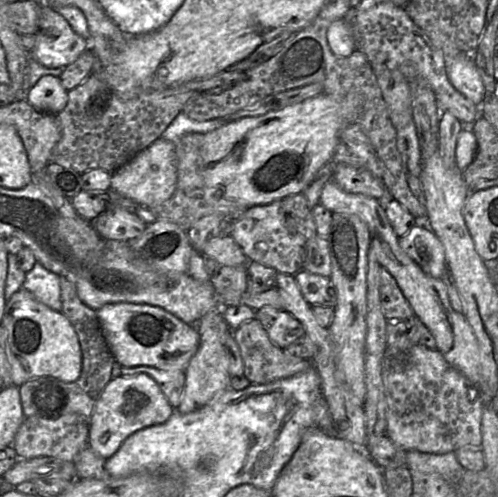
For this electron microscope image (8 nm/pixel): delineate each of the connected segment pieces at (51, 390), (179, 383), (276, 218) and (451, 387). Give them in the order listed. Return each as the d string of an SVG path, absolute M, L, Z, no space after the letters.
M60 276L61 312L74 328L82 352L82 369L79 378L66 382L51 376L33 378L19 387L25 418L40 416L57 419L67 414L79 414L89 419L101 392L112 379L114 357L104 338L96 310L86 306L78 297L75 284Z
M150 366L122 367L120 375L124 377L132 377L138 374L145 374L152 378L162 393L168 400L169 404L176 409L180 403L184 386L185 375L181 370L160 370Z
M280 200L270 204L248 207L234 221L231 237L242 249L249 261L257 262L265 267L276 270L277 273L296 275L303 268L305 241L296 237L286 228L280 211Z
M414 344L407 348L387 346L382 360L386 397L386 432L398 448L445 454L482 444L480 391L452 367L437 349Z

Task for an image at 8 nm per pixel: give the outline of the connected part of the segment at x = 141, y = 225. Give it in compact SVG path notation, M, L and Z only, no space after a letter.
M113 205L93 219L92 224L101 237L122 241L140 236L147 226L136 214Z

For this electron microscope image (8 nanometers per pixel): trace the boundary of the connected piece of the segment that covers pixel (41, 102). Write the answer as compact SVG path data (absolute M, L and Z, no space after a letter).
M46 75L29 89L25 99L36 110L57 115L66 107L68 96L60 77Z

